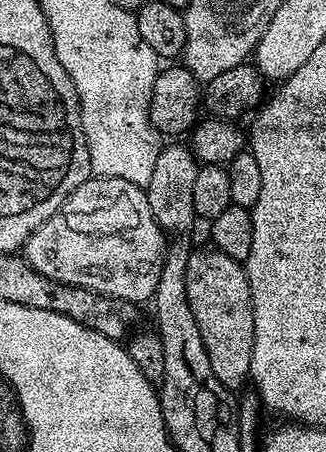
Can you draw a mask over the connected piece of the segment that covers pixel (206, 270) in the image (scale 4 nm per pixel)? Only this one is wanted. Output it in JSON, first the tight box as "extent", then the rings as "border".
{"extent":[186,247,254,390],"border":[[[213,247],[193,250],[188,259],[186,290],[188,307],[196,315],[196,327],[200,327],[200,339],[204,339],[204,351],[208,351],[208,363],[212,363],[216,379],[226,389],[241,390],[250,376],[254,346],[252,291],[243,262]]]}

